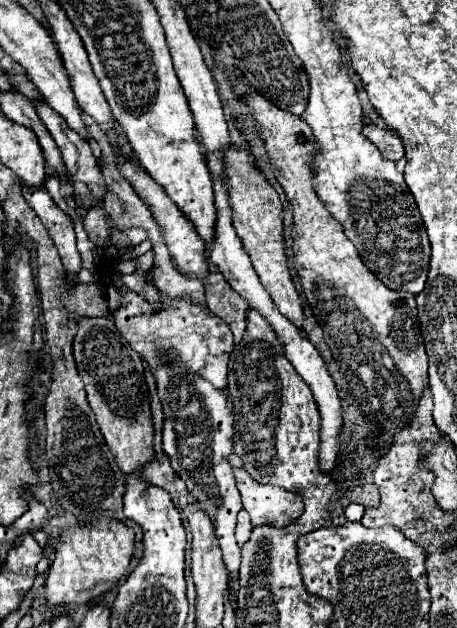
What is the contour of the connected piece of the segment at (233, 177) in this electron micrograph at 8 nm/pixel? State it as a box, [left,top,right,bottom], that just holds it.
[226,146,304,329]

